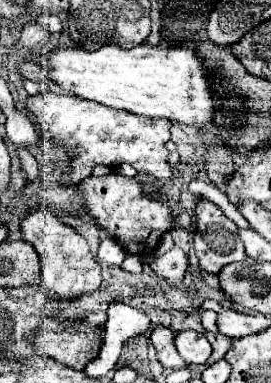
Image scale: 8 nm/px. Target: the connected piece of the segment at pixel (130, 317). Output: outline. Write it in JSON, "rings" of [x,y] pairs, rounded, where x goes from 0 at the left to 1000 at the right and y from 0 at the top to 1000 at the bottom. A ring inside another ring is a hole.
{"rings":[[[410,786],[395,807],[395,849],[387,849],[387,880],[380,880],[380,911],[417,911],[446,916],[454,896],[476,885],[520,875],[528,864],[550,859],[550,828],[513,822],[506,807],[446,791],[446,786]]]}

